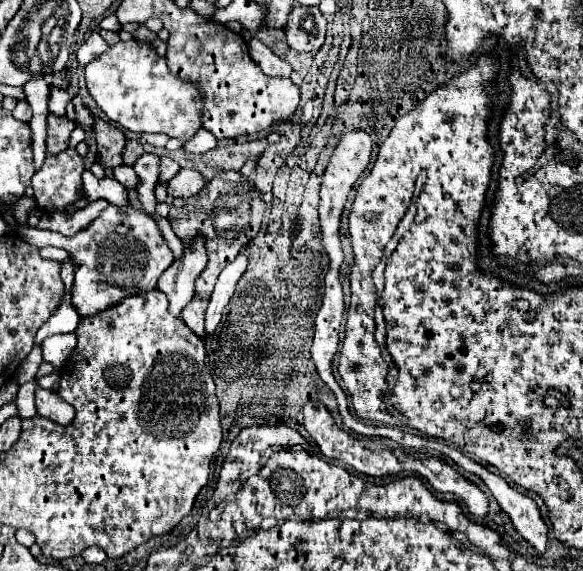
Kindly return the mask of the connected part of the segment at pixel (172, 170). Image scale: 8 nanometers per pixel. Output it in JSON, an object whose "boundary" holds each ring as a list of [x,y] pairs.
{"boundary":[[[161,157],[161,177],[159,177],[159,179],[161,179],[163,183],[167,183],[171,177],[175,177],[177,171],[179,171],[179,167],[177,167],[177,163],[175,163],[173,159]]]}

